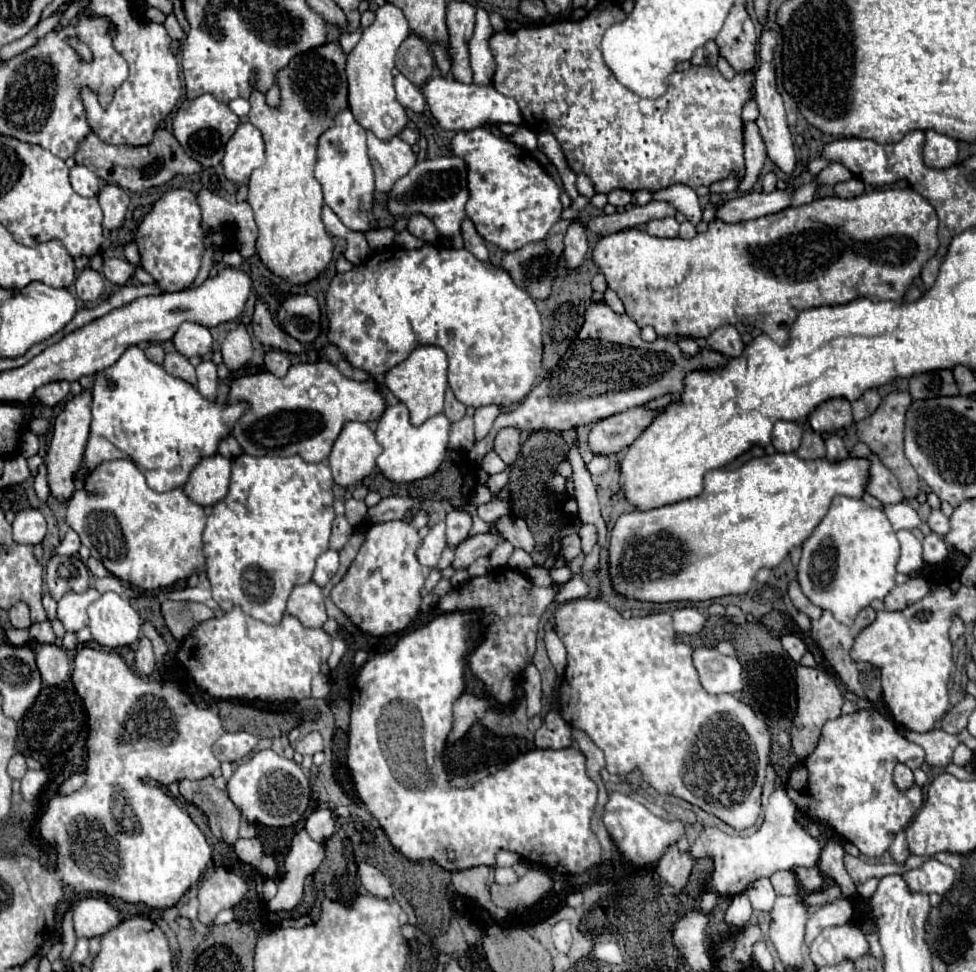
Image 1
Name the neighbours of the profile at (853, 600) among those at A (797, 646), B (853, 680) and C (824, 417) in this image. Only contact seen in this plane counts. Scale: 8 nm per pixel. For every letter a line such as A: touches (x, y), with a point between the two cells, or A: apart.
A: apart
B: touches (844, 623)
C: apart

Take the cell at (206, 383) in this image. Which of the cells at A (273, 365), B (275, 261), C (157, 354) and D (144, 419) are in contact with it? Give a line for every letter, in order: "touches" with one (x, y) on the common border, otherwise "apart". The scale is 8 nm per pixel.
A: apart
B: apart
C: apart
D: touches (203, 395)

